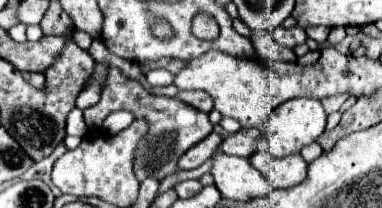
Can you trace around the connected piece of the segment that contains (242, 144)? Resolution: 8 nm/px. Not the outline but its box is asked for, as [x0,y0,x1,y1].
[220,129,260,157]

